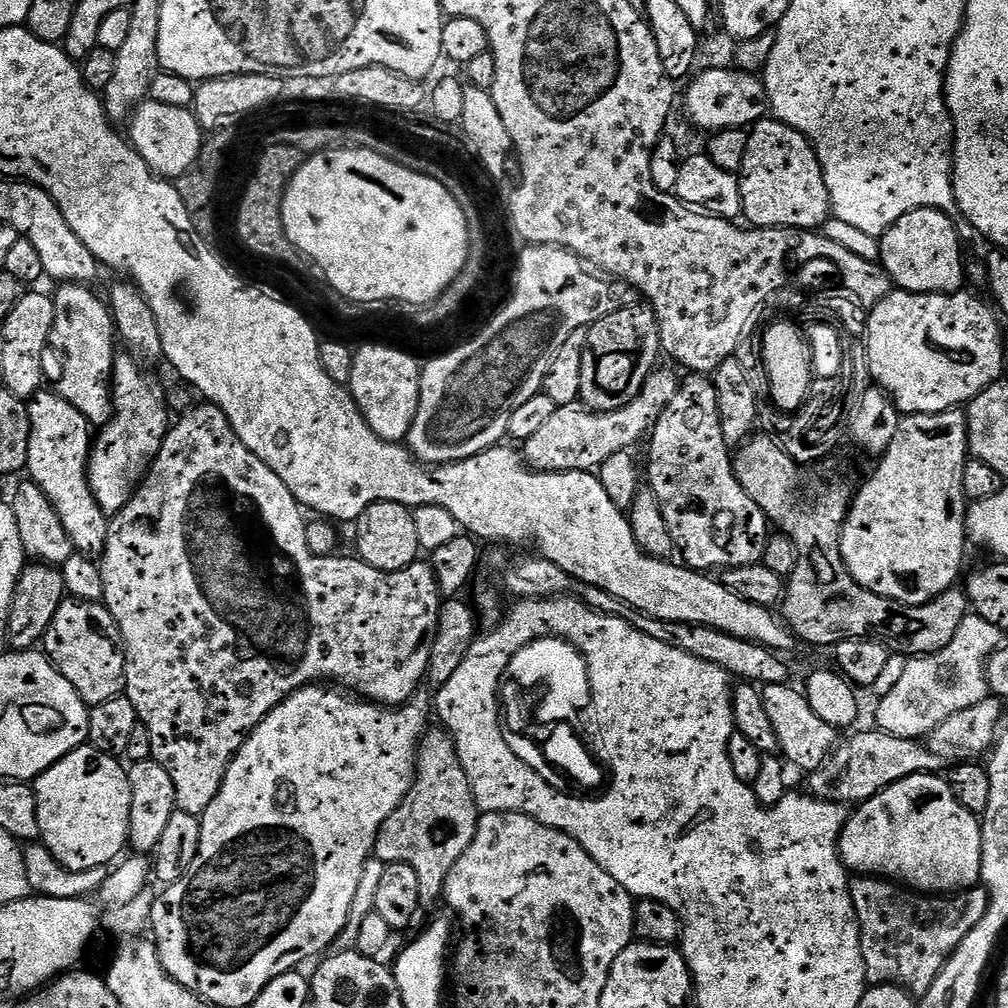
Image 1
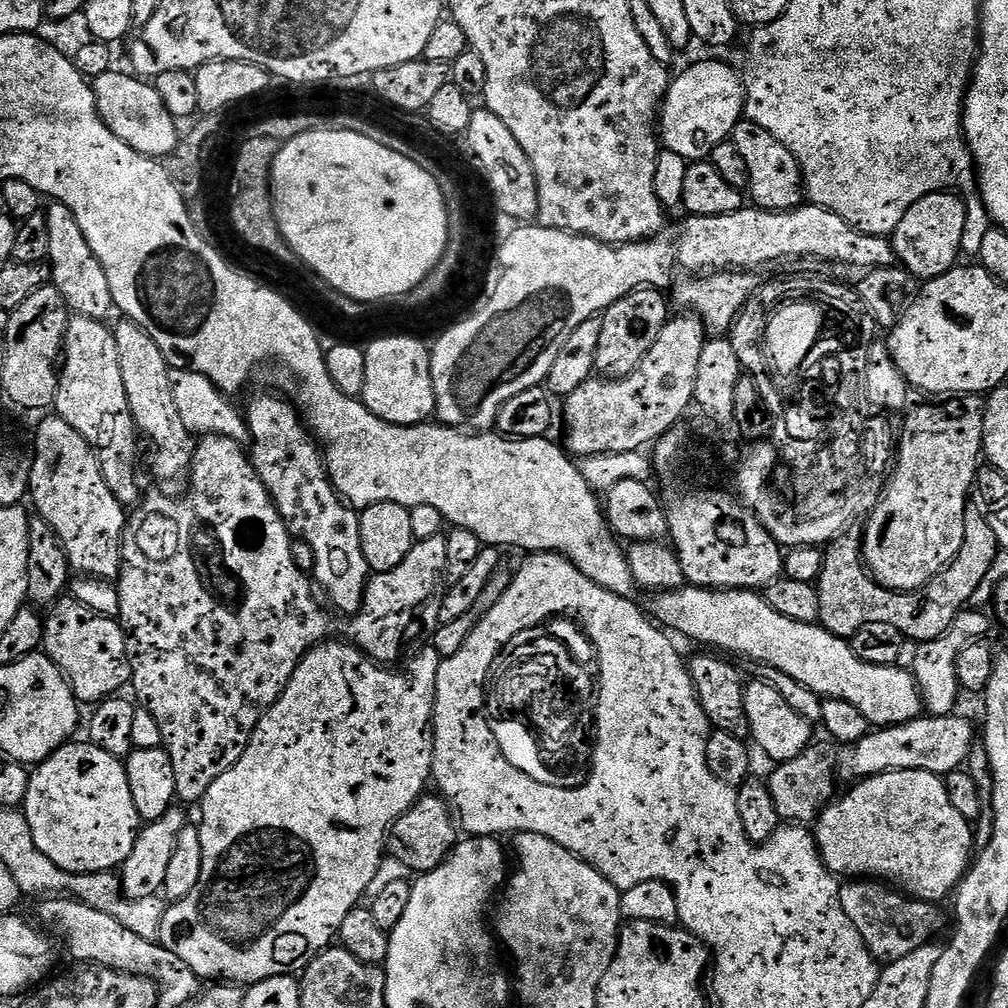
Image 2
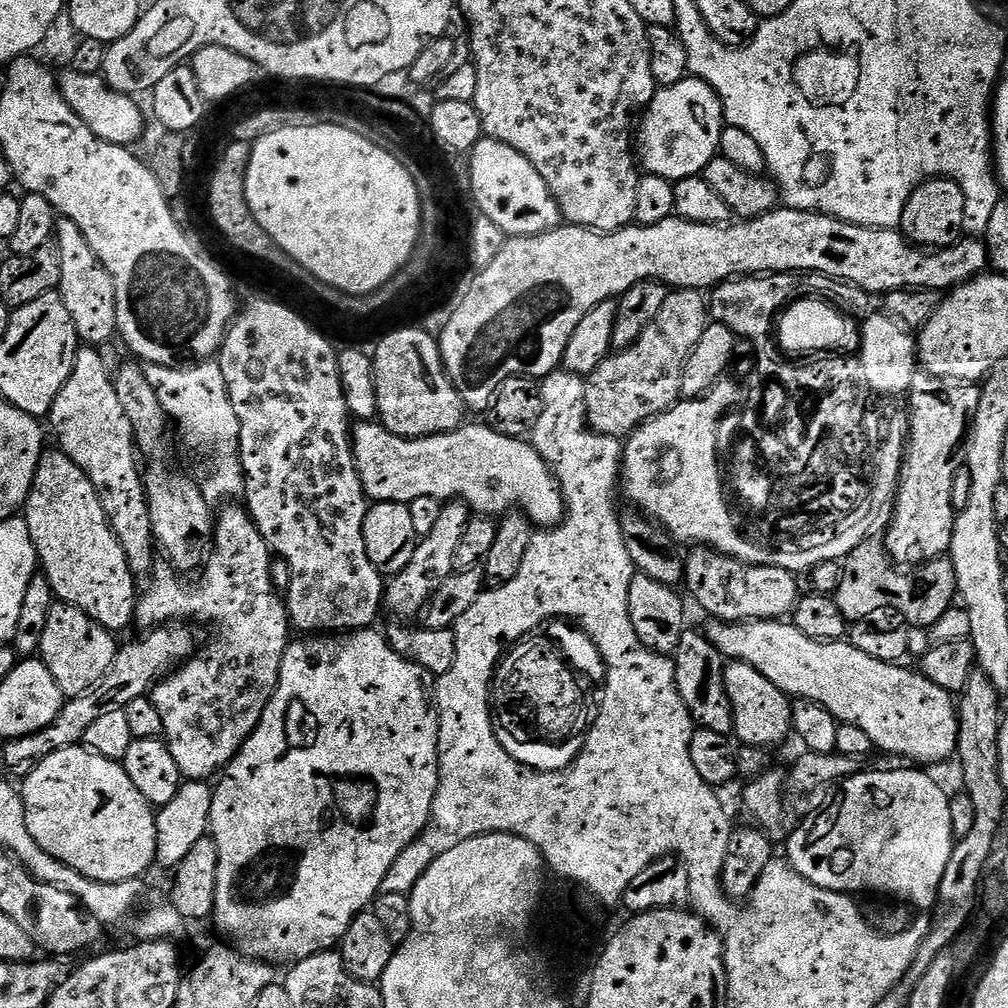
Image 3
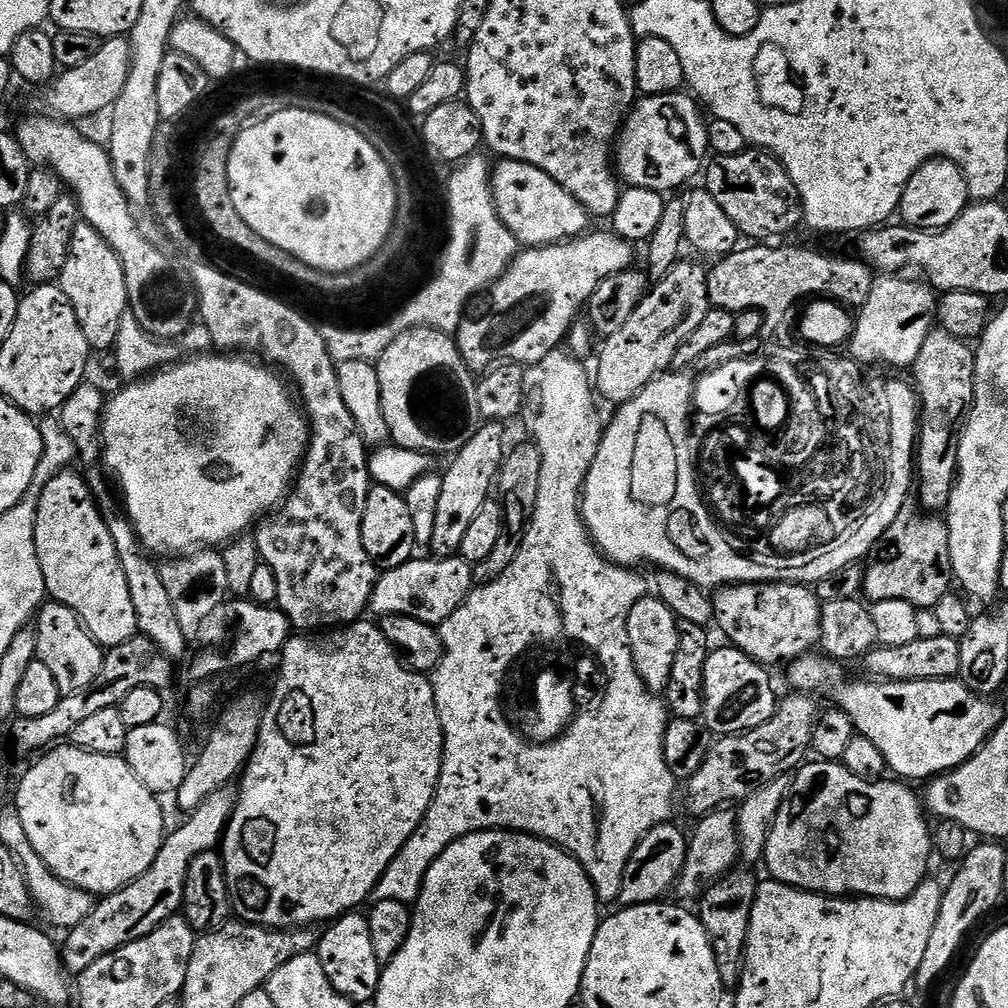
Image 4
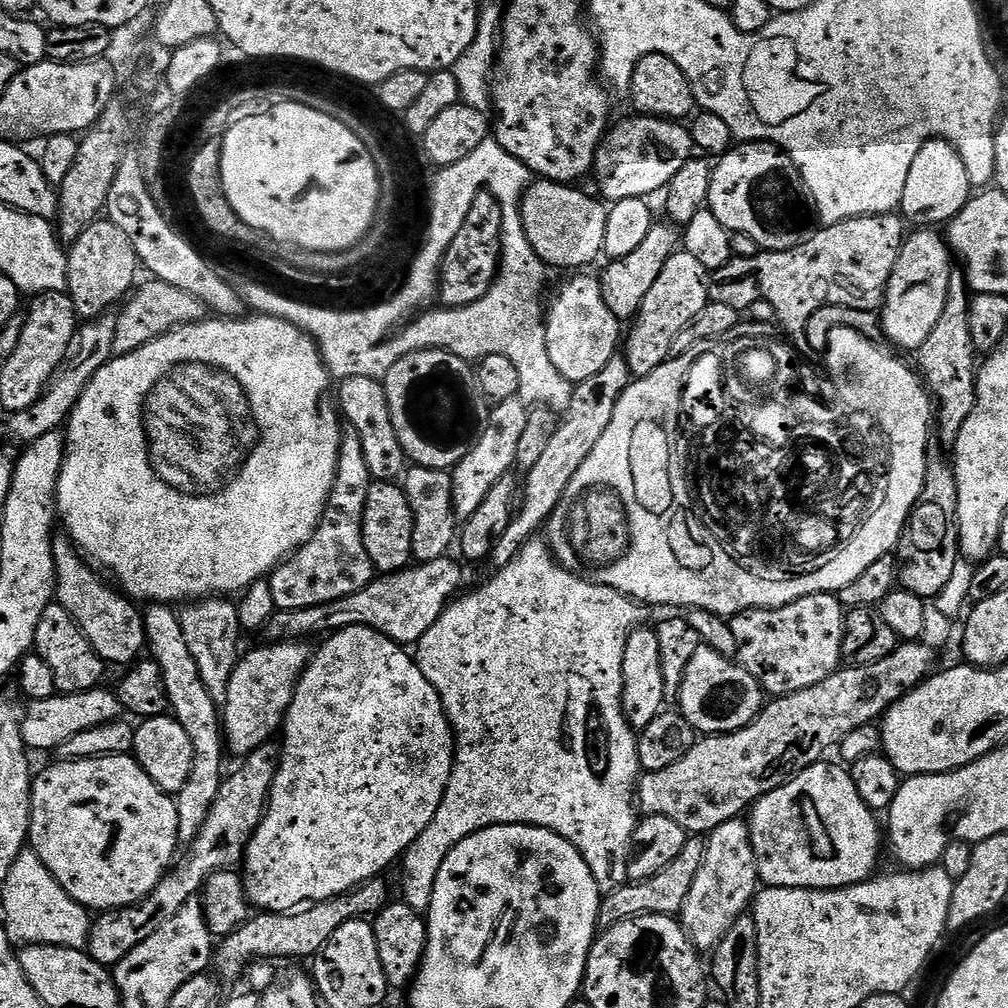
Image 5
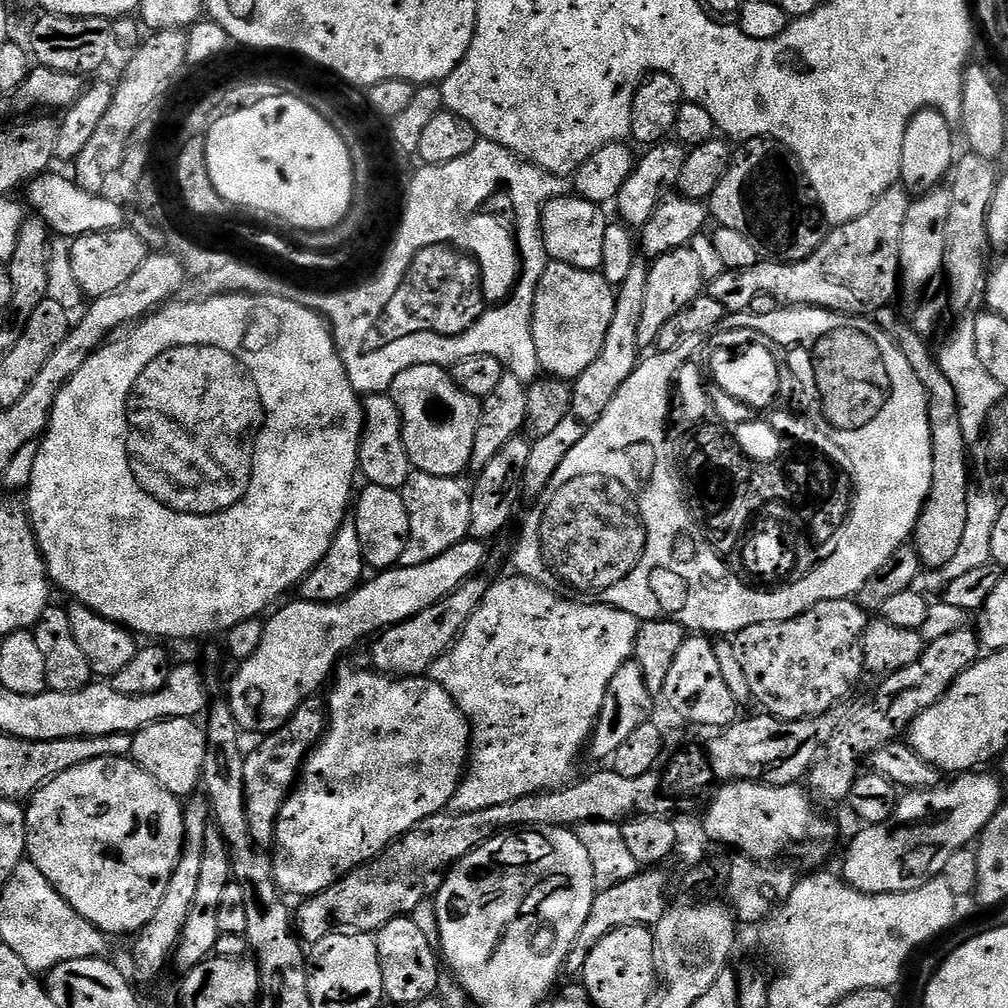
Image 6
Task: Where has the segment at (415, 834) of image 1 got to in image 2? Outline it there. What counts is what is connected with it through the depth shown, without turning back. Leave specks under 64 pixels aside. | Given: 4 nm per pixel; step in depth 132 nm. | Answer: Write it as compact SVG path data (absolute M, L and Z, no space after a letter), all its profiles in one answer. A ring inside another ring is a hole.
M426 794L392 824L386 848L389 855L398 858L411 873L423 874L436 869L456 847L459 838L460 832L447 801L443 797Z

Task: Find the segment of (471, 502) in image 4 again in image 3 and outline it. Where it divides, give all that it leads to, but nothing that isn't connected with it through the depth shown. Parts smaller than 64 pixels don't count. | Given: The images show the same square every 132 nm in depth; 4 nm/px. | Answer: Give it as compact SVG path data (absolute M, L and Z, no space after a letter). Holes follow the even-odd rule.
M448 502L440 509L438 526L430 530L428 536L417 543L414 558L397 576L391 577L386 584L386 608L396 616L408 620L411 616L419 617L428 607L432 595L446 582L456 568L456 547L462 542L462 530L466 530L466 522L470 509L464 502Z

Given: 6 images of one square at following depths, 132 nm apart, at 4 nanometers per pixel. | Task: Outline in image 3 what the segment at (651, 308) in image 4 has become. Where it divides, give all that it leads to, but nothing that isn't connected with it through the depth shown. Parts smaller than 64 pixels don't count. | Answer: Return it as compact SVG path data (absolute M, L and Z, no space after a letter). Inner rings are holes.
M677 288L674 295L669 294L666 302L662 302L662 310L658 310L658 318L642 330L642 338L629 348L613 351L598 370L586 377L589 424L604 436L627 438L641 424L677 403L681 399L684 363L694 346L698 346L698 338L702 338L709 323L710 304L703 291ZM676 296L680 300L688 300L684 304L685 321L676 320Z

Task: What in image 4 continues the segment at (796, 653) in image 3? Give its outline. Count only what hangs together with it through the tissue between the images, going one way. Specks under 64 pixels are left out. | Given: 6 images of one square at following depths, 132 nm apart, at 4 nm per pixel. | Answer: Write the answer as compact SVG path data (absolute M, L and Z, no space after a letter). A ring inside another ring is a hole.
M809 654L791 661L786 671L797 693L829 696L832 704L851 718L855 731L870 738L870 742L882 750L889 769L908 782L928 782L953 768L961 768L1006 718L1006 712L995 704L995 699L977 696L959 678L914 682L877 682L872 678L844 681L840 668L843 667L837 661Z

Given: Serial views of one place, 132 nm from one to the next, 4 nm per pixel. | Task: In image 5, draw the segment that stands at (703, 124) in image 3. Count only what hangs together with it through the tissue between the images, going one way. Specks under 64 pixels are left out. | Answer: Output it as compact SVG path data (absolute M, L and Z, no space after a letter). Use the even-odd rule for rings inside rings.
M632 114L629 120L615 124L607 129L601 140L594 165L599 195L605 201L651 197L651 192L667 189L674 174L682 170L687 160L693 159L692 133L683 123L661 120L659 116Z

